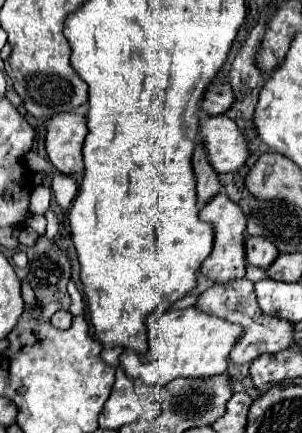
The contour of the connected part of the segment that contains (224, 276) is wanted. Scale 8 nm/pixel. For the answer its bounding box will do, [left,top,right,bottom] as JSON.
[199,193,247,283]

